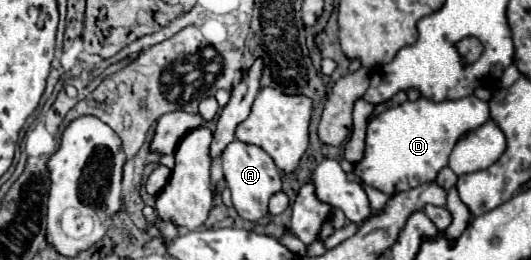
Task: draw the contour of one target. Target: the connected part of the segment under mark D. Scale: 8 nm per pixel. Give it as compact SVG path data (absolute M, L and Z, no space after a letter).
M466 96L454 102L446 100L438 104L424 98L418 98L416 102L404 102L370 120L366 152L360 168L354 164L354 174L366 186L390 196L394 192L408 190L408 186L414 188L424 182L432 182L448 164L448 156L454 144L470 130L482 126L488 118L488 104L476 96Z

